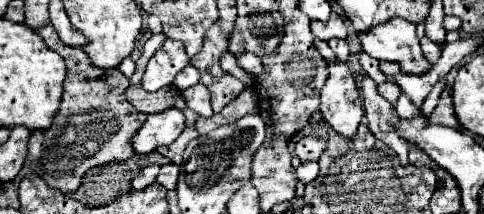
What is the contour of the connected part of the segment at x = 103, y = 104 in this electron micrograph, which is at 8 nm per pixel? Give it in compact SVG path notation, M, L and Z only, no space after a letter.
M51 24L39 28L37 34L41 34L41 38L49 48L53 48L57 54L63 56L67 64L67 78L63 82L61 108L55 114L53 124L49 126L49 130L35 130L31 134L27 160L23 164L23 170L19 172L19 180L27 172L33 172L45 178L47 186L59 188L61 192L69 194L77 190L77 186L81 186L81 176L85 176L85 172L101 164L109 164L111 160L123 162L135 154L131 148L131 136L145 122L145 114L137 112L125 100L123 92L129 86L129 80L119 68L103 70L93 66L85 52L73 50L71 46L63 44L57 32L53 32Z

